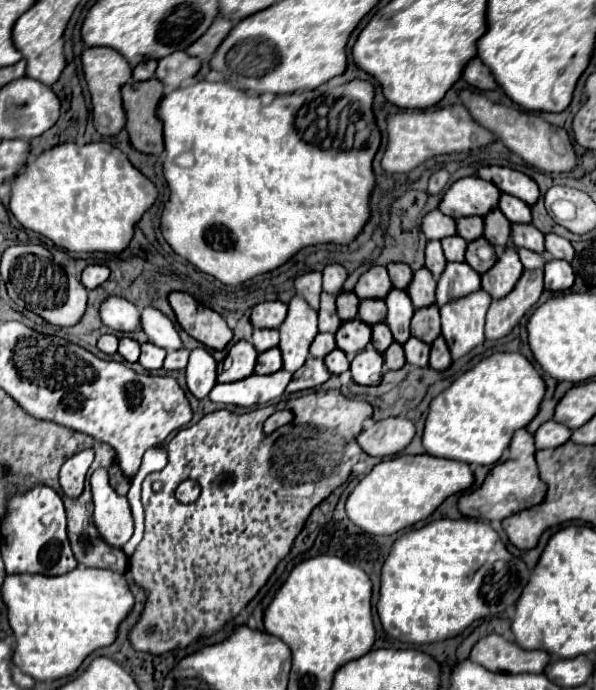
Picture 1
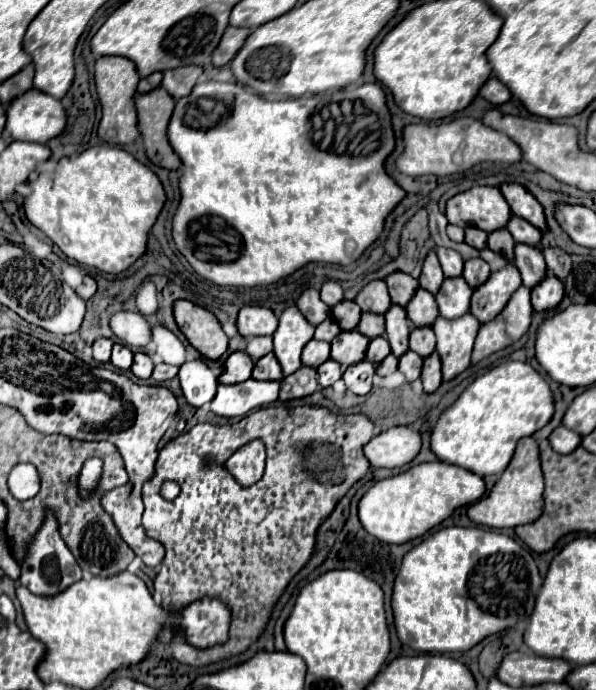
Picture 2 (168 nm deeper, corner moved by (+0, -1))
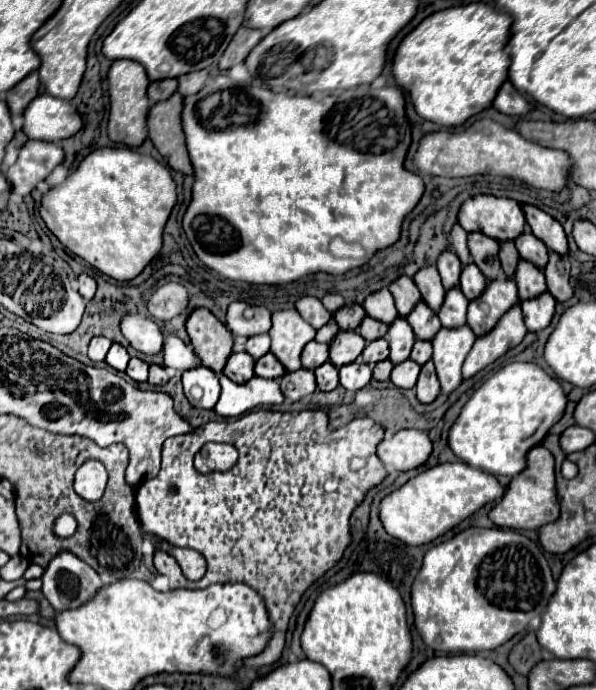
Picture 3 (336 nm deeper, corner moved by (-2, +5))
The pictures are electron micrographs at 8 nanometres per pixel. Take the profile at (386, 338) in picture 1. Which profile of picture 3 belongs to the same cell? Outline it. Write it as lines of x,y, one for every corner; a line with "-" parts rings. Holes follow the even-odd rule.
377,338
375,342
369,342
363,350
363,360
373,368
377,362
385,360
389,356
389,342
385,338

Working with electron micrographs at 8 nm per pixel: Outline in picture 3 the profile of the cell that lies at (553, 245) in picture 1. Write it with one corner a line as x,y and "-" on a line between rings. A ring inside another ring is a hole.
549,252
549,262
545,266
545,278
547,278
547,290
555,296
555,300
569,300
573,290
569,284
569,258
561,256
557,252

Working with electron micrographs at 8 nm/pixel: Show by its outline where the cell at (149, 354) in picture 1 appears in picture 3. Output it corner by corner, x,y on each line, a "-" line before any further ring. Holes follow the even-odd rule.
131,358
125,372
127,372
135,382
145,382
145,380
147,380
147,370
149,370
149,364
147,364
147,362
143,362
143,360
139,360
139,358

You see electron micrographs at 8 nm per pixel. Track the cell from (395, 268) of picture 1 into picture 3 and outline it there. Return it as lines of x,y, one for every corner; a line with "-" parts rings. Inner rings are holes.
399,276
395,282
389,284
389,290
395,298
395,306
399,310
399,316
407,316
413,310
413,306
421,300
419,288
413,282
413,278
409,278
409,276

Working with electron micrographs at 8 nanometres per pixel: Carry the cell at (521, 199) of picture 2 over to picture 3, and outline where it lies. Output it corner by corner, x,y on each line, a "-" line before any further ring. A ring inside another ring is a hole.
523,204
523,212
525,212
529,230
537,238
541,238
547,248
551,248
559,254
567,254
567,238
565,238
563,226
553,216
549,216
547,212
543,212
531,204

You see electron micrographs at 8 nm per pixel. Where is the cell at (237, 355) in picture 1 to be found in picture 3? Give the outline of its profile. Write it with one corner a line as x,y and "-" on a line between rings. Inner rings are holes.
247,352
231,354
225,368
223,368
223,374
233,382
243,384
243,382
247,382
247,380
251,380
255,376
253,364
255,364
255,360

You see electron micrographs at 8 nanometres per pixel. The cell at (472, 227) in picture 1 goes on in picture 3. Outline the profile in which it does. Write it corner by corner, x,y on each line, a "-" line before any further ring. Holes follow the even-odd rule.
471,232
469,252
471,252
473,262
479,266
479,270
485,274
487,280
495,280
501,276
501,264
497,258
499,242
495,238
485,236
483,232

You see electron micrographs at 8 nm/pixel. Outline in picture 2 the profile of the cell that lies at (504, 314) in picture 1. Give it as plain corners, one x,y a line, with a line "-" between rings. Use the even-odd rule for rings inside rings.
521,286
511,296
507,306
495,316
491,322
483,324
473,346
471,364
481,362
489,354
503,350
513,344
513,340
519,340
531,324
533,308
531,308
531,290

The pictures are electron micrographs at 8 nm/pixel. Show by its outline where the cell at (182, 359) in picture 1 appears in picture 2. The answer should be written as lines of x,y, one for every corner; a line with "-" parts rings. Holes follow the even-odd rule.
157,364
151,378
157,380
157,382
165,382
165,380
171,380
177,376
177,366
171,366
171,364

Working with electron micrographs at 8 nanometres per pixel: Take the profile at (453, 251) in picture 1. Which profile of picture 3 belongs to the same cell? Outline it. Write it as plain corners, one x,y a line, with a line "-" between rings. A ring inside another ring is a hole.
445,250
441,252
441,256
437,258
437,270
441,274
441,280
443,280
443,286
445,290
453,288
459,284
459,274
461,274
461,260
455,256
455,252
451,250

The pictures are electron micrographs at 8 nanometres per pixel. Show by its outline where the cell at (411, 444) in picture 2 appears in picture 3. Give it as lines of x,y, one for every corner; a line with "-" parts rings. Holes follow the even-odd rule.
407,428
395,432
391,438
383,438
377,446
387,472
405,472
421,466
431,454
431,440
427,432

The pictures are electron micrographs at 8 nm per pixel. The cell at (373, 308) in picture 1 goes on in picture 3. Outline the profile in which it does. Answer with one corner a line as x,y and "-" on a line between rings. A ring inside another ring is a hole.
365,316
363,322
361,322
361,326
359,326
359,334
367,342
373,342
373,340
377,340
377,338
381,338
381,336
387,334
387,324
381,322
381,320
375,320
371,316

